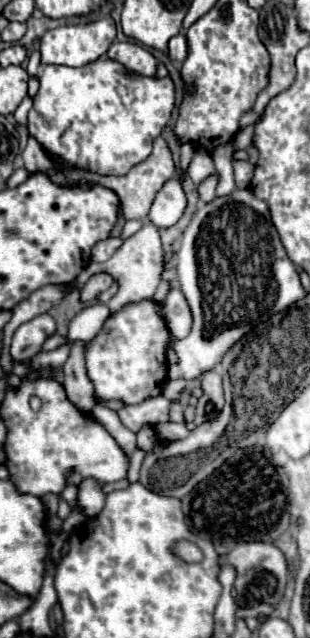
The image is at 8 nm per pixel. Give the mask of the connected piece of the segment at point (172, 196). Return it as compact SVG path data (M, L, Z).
M170 179L158 191L148 217L156 227L172 227L184 215L184 209L186 209L186 193L178 179Z

